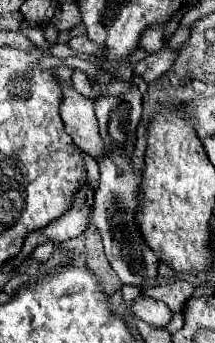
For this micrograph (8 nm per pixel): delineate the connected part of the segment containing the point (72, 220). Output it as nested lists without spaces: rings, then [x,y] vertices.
[[[85,185],[77,193],[73,207],[63,217],[49,223],[47,229],[41,229],[41,233],[45,233],[53,243],[63,243],[71,237],[79,237],[81,233],[87,231],[87,211],[91,205],[93,205],[93,189]]]

